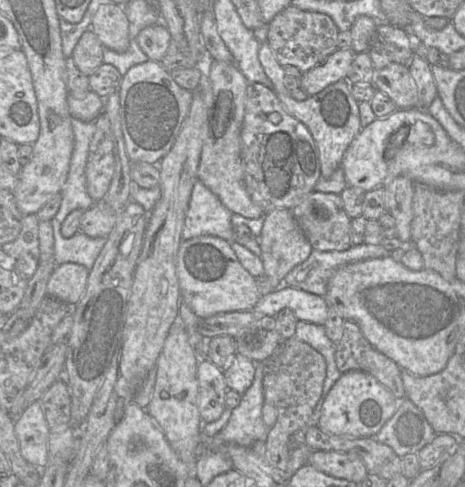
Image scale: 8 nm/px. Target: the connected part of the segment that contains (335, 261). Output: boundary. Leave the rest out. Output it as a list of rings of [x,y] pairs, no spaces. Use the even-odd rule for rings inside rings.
[[[411,242],[388,251],[381,245],[360,244],[351,246],[346,251],[314,250],[301,264],[292,269],[284,278],[284,284],[324,297],[328,284],[334,274],[343,266],[359,261],[391,257],[400,261],[411,248]]]

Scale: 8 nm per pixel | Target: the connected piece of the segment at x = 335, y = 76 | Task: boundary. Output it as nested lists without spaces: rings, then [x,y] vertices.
[[[337,49],[323,63],[302,74],[301,88],[310,96],[339,80],[347,79],[355,56],[351,49]]]

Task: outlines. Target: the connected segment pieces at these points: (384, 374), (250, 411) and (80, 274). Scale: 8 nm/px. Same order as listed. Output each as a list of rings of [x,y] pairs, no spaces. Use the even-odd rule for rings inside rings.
[[[344,322],[343,336],[336,343],[335,362],[341,373],[350,370],[366,372],[388,389],[394,398],[405,398],[401,369],[374,349],[354,322]]]
[[[255,362],[251,386],[242,395],[240,404],[231,411],[226,426],[214,438],[243,447],[249,447],[257,441],[266,441],[270,428],[262,418],[264,373],[265,362]]]
[[[66,262],[56,266],[47,283],[47,295],[70,306],[82,298],[90,271],[83,265]]]

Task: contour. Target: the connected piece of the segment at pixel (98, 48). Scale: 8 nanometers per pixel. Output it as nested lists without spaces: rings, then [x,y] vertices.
[[[92,29],[86,30],[72,52],[77,68],[90,76],[103,63],[104,47]]]

